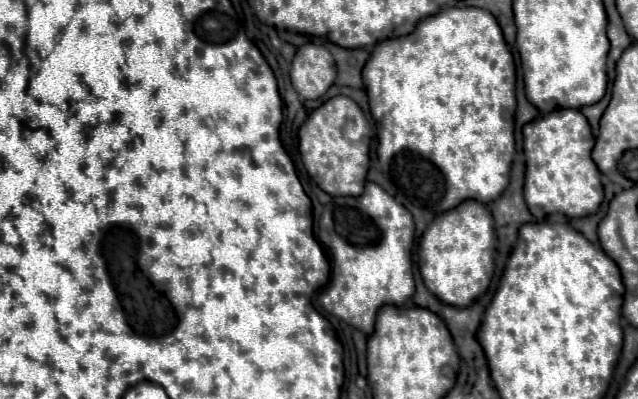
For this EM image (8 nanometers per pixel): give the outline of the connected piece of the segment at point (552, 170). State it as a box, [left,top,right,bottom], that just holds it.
[524,108,604,218]

